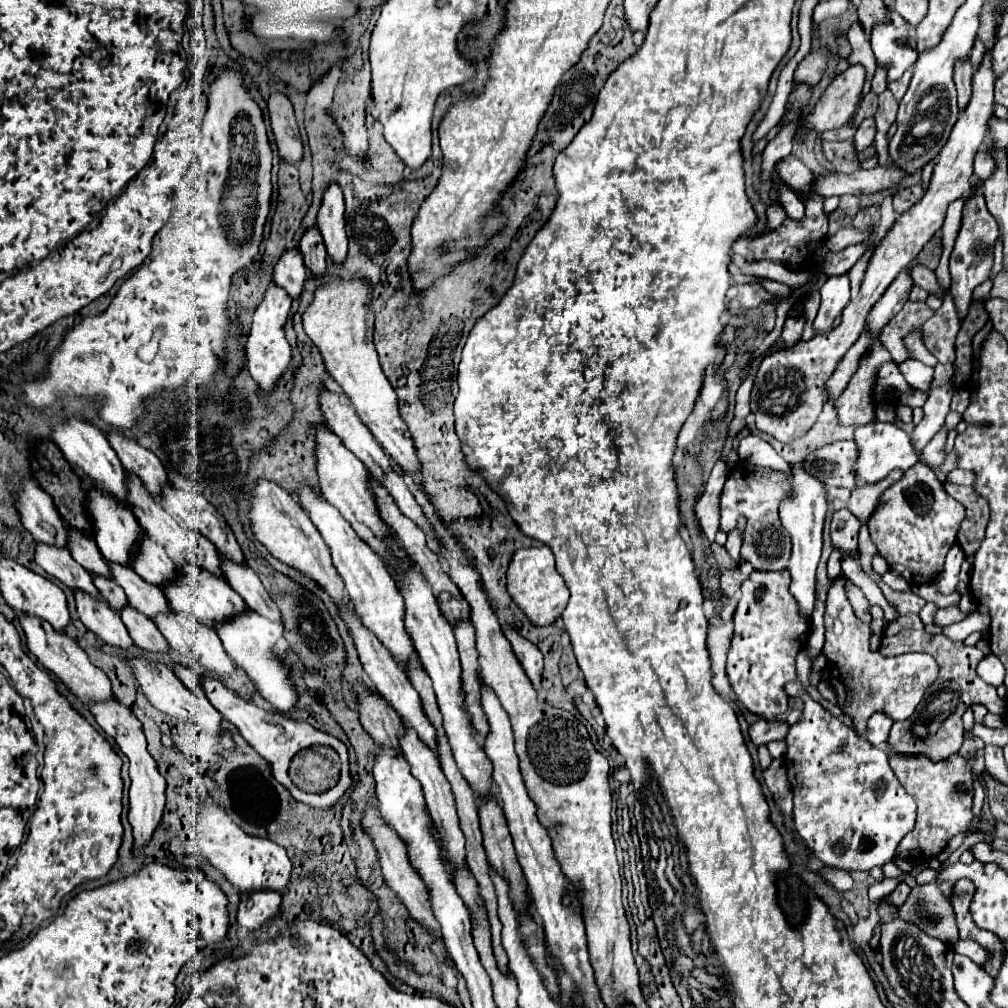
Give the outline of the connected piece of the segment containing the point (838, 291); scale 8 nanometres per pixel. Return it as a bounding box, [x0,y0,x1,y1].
[812,275,850,335]

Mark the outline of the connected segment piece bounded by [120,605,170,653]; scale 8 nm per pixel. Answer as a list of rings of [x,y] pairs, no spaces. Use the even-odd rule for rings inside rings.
[[[128,605],[120,617],[122,617],[134,645],[138,645],[140,649],[144,649],[148,653],[168,653],[170,651],[170,645],[158,631],[158,627],[150,619],[146,619],[142,613],[138,613],[136,609],[132,609]]]

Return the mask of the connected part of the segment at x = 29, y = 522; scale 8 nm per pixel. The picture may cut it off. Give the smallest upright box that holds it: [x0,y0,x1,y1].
[18,481,68,547]

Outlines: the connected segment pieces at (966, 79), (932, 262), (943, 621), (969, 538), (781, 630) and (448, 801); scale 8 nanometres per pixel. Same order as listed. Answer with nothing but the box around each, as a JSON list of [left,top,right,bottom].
[[954,61,974,109],[917,236,942,270],[934,605,964,627],[944,485,988,557],[728,571,810,721],[400,727,466,865]]

